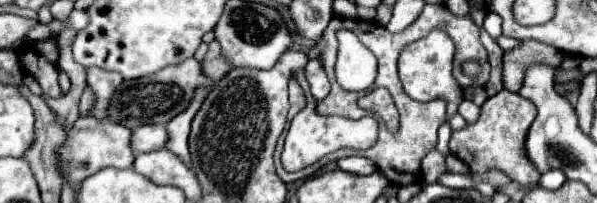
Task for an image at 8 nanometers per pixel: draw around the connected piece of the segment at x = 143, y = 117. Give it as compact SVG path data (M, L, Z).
M186 59L178 65L164 67L152 75L132 79L132 81L122 81L122 85L114 91L114 97L110 99L110 107L106 111L106 119L126 125L128 129L136 129L138 125L148 125L148 123L168 123L172 117L182 113L196 87L212 87L212 81L202 75L200 63L196 59Z

